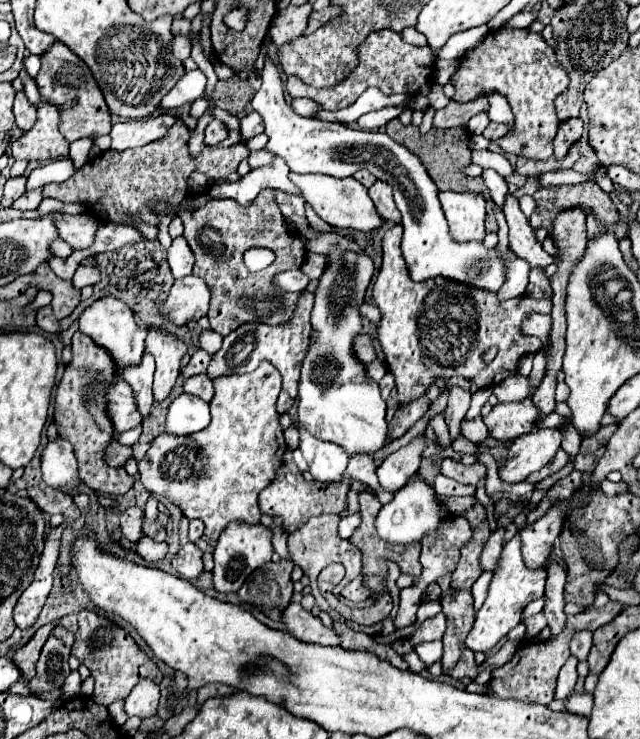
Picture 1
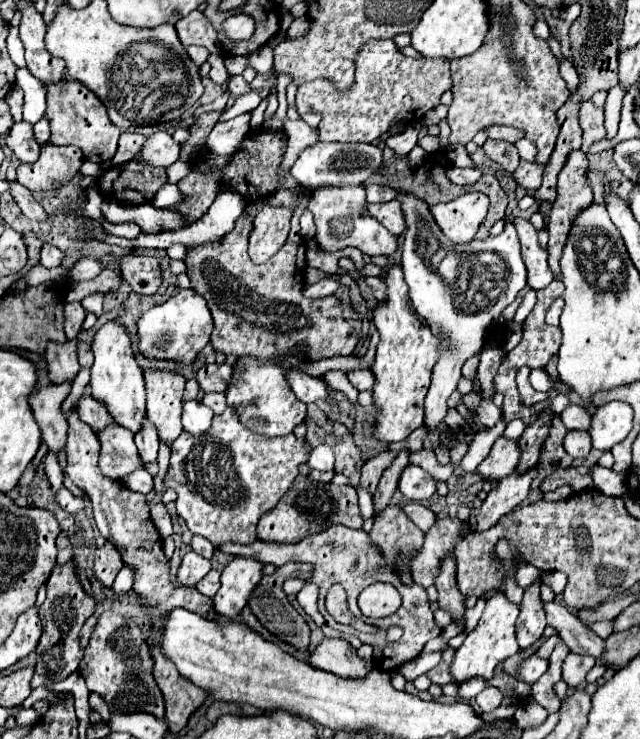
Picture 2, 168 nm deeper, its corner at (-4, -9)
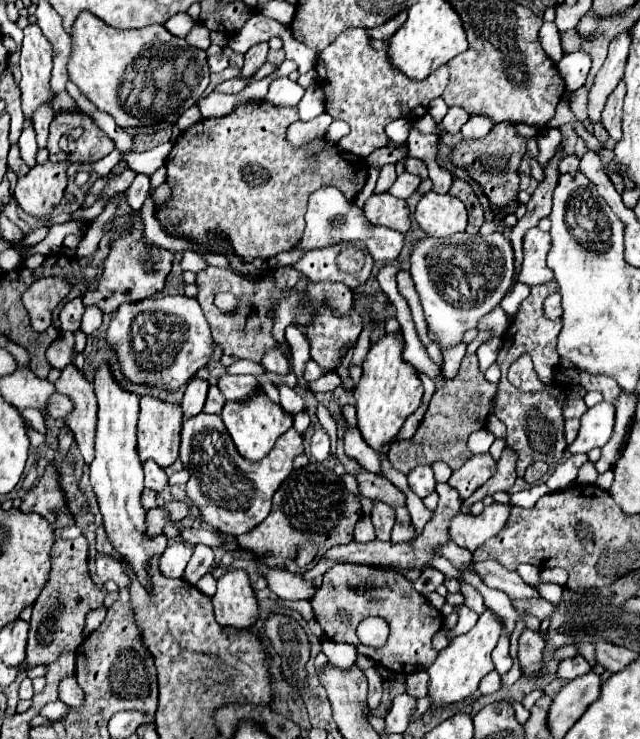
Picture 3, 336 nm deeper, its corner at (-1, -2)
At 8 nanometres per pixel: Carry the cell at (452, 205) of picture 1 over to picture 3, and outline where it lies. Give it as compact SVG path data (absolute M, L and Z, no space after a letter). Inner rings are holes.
M429 191L417 203L415 219L427 235L449 237L453 233L465 231L467 209L453 195L437 195Z

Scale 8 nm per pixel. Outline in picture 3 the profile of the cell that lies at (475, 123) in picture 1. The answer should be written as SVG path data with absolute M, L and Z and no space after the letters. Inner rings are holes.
M471 115L469 121L461 127L461 133L463 137L469 137L469 139L477 139L477 137L485 137L493 127L493 121L485 115Z

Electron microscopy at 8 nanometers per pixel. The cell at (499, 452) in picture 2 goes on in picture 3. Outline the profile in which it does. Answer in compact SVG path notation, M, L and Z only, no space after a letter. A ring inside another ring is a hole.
M489 453L473 455L469 461L465 461L465 465L459 471L451 475L447 483L459 493L461 499L467 499L475 489L479 489L493 477L495 467L497 461Z

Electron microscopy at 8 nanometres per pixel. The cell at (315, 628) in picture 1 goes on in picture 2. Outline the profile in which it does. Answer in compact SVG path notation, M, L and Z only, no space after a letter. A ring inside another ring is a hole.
M324 638L310 654L310 664L350 678L364 676L374 666L374 662L362 660L350 642L340 638Z

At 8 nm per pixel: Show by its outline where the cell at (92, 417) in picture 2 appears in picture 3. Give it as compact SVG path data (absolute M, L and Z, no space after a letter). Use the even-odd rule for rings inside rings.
M53 393L53 395L49 397L49 401L47 401L47 409L45 409L45 411L47 411L49 417L61 419L61 417L65 417L71 409L73 409L73 403L71 403L69 397L65 397L65 395L61 395L61 393Z

